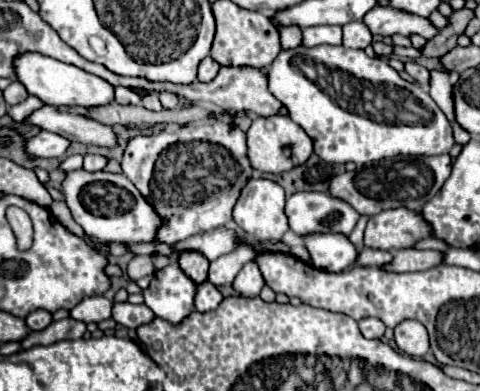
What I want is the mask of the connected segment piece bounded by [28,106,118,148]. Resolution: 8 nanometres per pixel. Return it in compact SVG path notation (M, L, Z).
M44 106L36 110L30 118L30 124L56 132L70 142L82 142L88 146L106 146L114 148L118 144L118 138L114 130L106 124L98 124L92 118L86 118L82 114L72 114L72 112L58 112L54 106Z

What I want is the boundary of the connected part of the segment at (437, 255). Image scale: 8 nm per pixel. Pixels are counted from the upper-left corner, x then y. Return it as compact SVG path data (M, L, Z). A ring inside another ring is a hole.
M406 248L406 250L396 250L392 254L394 254L394 260L384 266L386 270L392 270L392 272L428 270L428 268L434 268L442 262L442 252L438 252L438 250Z

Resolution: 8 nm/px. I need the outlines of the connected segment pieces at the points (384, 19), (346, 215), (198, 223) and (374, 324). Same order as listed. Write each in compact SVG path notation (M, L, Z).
M374 6L370 12L366 12L362 22L370 28L372 34L380 36L392 36L392 34L410 36L416 32L426 40L430 40L432 36L438 34L438 30L428 22L428 18L414 16L388 6Z
M294 192L286 198L284 212L290 230L298 236L324 232L350 236L360 218L350 204L326 192Z
M214 120L206 124L180 126L174 132L162 130L158 134L132 138L122 158L122 172L154 206L154 210L166 220L158 230L158 240L166 244L174 244L198 232L206 232L206 230L214 230L216 226L230 224L232 208L240 196L240 190L246 186L246 182L252 176L252 166L246 156L246 134L236 124Z
M364 318L358 322L358 326L366 338L384 338L384 324L378 318Z

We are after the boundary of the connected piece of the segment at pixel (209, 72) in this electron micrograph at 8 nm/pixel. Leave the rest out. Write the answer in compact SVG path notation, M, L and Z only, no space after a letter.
M206 56L198 66L198 80L200 82L210 82L218 74L218 70L220 70L220 64L216 60L212 60L210 56Z

